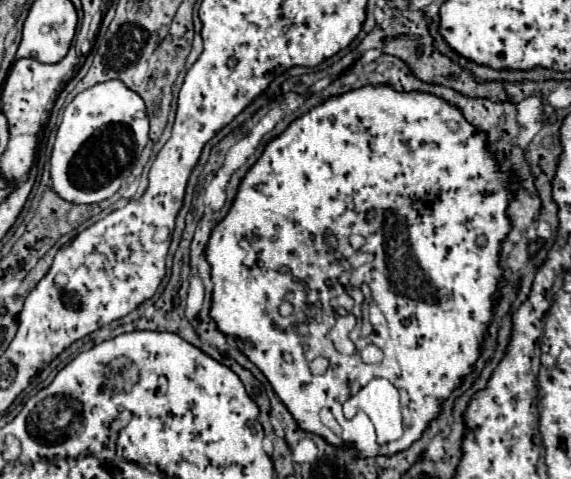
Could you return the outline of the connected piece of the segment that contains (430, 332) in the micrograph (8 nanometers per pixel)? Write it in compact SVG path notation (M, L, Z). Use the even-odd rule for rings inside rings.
M359 87L325 99L309 113L291 121L281 135L265 145L261 157L241 179L231 211L213 227L205 247L213 281L209 315L223 335L237 337L241 343L251 341L251 345L241 351L267 377L303 431L315 433L327 439L327 443L335 443L335 447L339 447L339 443L355 443L363 459L405 451L411 443L421 439L429 423L441 415L445 399L475 371L481 347L489 337L487 329L499 303L495 295L499 291L499 277L503 275L499 265L501 241L513 227L507 215L513 199L509 191L511 181L513 173L499 171L495 155L487 155L487 139L475 135L475 127L463 119L459 107L451 107L451 103L437 95L395 91L395 87ZM329 229L339 241L339 253L351 255L353 249L347 243L347 235L359 233L365 237L363 253L373 255L369 263L351 269L351 285L359 287L359 283L365 281L373 293L369 309L373 333L361 343L381 347L385 357L377 365L361 363L359 355L341 355L333 343L323 337L335 323L325 279L337 279L343 271L341 261L335 261L333 251L325 243L325 231ZM239 239L247 239L259 255L259 263L253 269L243 265ZM289 257L293 271L279 271L289 265ZM285 303L293 307L291 315L281 315ZM399 349L407 351L407 355L403 357ZM319 355L327 357L331 365L327 373L315 377L309 371L309 361ZM371 377L389 379L401 393L405 433L399 441L377 445L373 423L363 413L357 413L353 419L345 419L341 413L341 405L347 397ZM321 407L329 407L339 419L343 435L335 435L319 421Z

